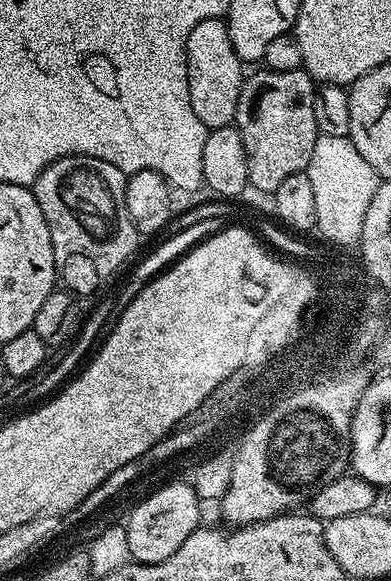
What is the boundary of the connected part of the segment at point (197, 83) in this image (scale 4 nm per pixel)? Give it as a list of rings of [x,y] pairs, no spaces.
[[[225,18],[199,20],[199,24],[191,28],[191,36],[187,36],[185,55],[187,88],[191,92],[191,108],[195,108],[195,116],[199,116],[209,130],[230,125],[237,117],[243,63],[235,52],[235,44],[231,44],[228,21]]]

